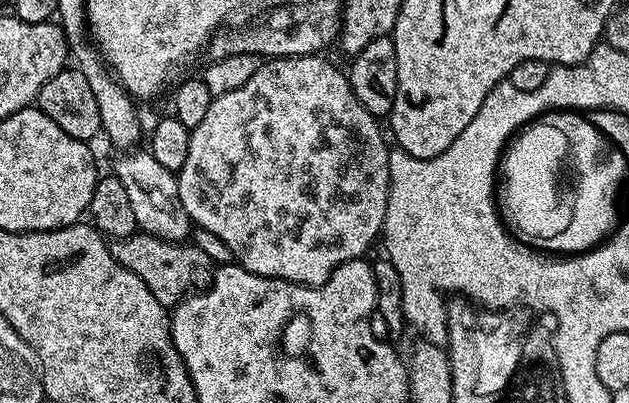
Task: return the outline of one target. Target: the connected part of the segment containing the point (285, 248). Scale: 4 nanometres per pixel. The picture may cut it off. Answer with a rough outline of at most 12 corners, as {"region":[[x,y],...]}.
{"region":[[324,56],[213,98],[182,208],[323,286],[384,229],[390,146]]}

